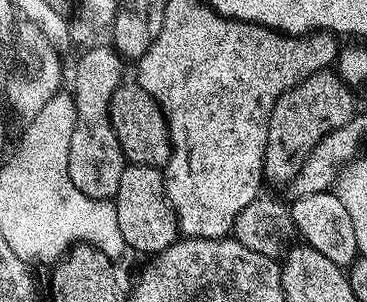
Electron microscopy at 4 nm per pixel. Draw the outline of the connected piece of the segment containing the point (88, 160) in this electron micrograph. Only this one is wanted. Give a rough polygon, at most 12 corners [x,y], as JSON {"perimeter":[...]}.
{"perimeter":[[85,47],[68,170],[92,199],[111,201],[126,161],[108,106],[126,64]]}

